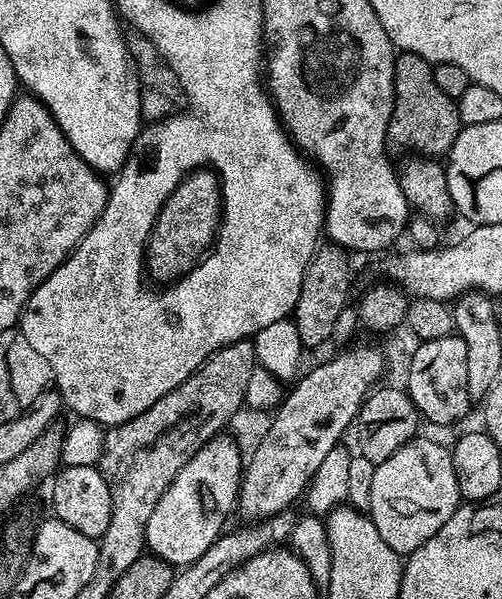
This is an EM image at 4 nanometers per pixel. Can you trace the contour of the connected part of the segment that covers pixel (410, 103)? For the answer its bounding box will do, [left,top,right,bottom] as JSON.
[387,51,461,157]

